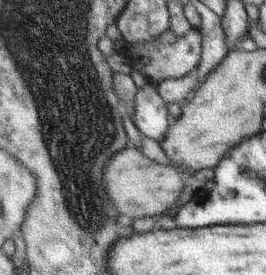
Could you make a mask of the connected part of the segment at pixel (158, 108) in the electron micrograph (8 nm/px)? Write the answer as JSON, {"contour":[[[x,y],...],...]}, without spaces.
{"contour":[[[148,82],[135,94],[132,120],[144,137],[161,143],[171,124],[171,117],[164,99],[154,83]]]}

